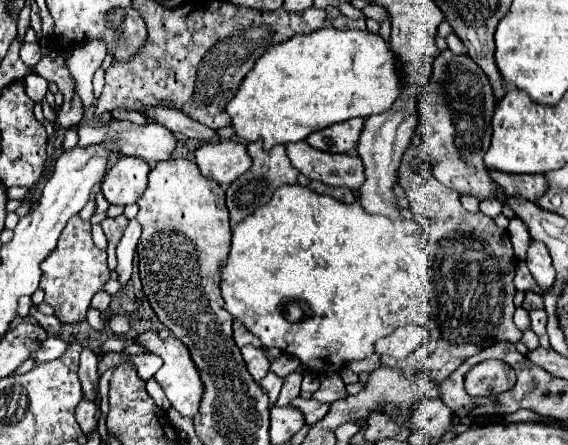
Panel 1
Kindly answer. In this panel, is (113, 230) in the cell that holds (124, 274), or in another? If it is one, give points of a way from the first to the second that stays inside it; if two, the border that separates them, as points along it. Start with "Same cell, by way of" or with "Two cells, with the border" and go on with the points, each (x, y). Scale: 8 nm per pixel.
Two cells, with the border (116, 270), (116, 266), (118, 266), (116, 246), (118, 246), (120, 238), (123, 236), (123, 233), (126, 231), (126, 228), (128, 227), (129, 219)

